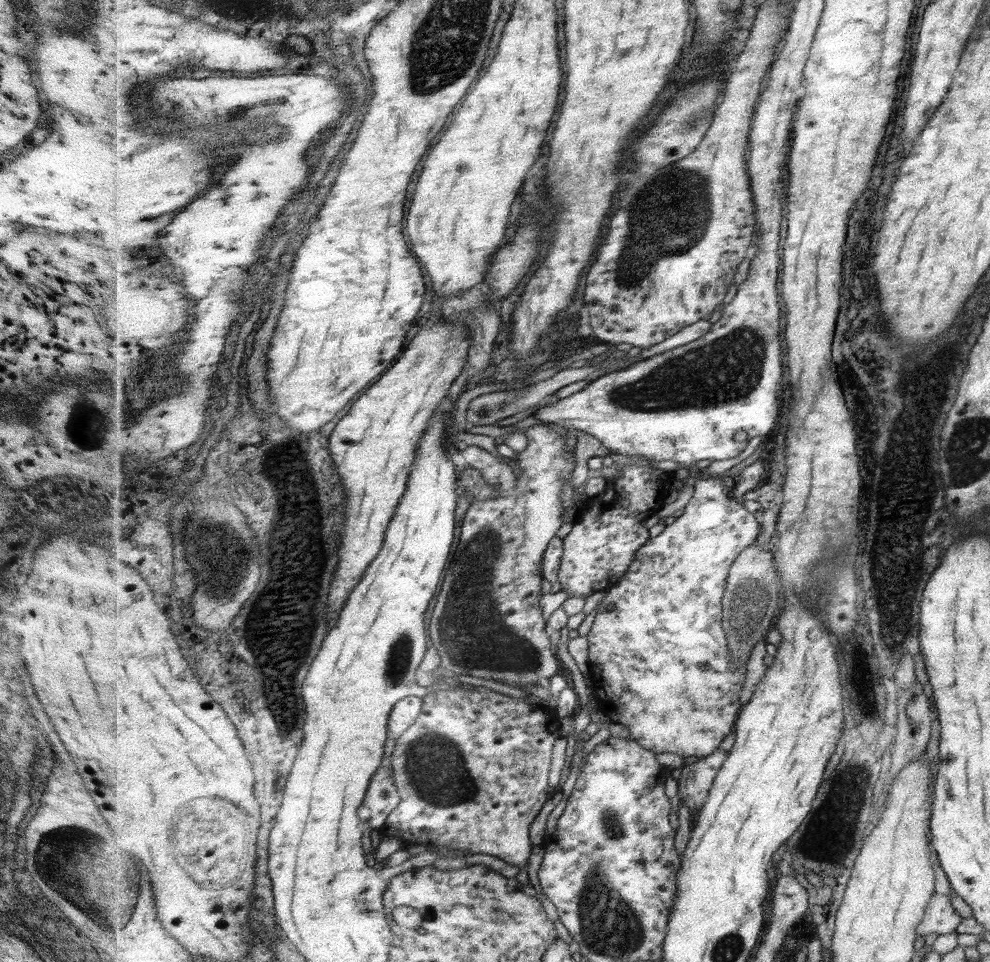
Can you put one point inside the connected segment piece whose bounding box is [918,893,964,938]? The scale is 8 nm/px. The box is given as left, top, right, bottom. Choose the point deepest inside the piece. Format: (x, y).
(940, 917)

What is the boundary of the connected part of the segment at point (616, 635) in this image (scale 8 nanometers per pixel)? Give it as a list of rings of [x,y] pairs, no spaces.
[[[707,475],[695,482],[693,497],[685,506],[684,513],[678,517],[672,525],[667,525],[660,535],[649,539],[636,554],[636,559],[620,584],[610,589],[595,609],[592,628],[588,633],[590,649],[592,690],[597,700],[599,700],[599,714],[605,714],[613,723],[625,725],[632,734],[632,738],[641,746],[652,750],[656,754],[670,752],[679,756],[706,757],[716,752],[722,745],[725,738],[734,732],[736,722],[740,716],[744,704],[739,700],[739,692],[743,690],[743,684],[747,680],[747,663],[733,662],[733,656],[729,652],[729,640],[727,632],[723,628],[723,594],[727,588],[727,582],[733,564],[743,554],[748,546],[755,543],[757,536],[761,534],[761,522],[759,518],[753,516],[753,510],[745,506],[745,502],[737,502],[737,497],[731,496],[731,486],[725,486],[725,479],[721,482],[719,475]]]

